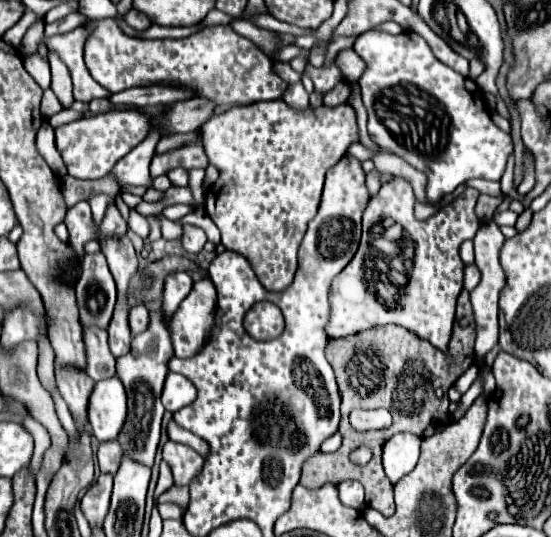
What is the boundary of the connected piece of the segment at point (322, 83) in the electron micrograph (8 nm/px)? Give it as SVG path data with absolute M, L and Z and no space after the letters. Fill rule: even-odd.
M336 59L326 67L314 67L314 65L306 65L306 69L304 69L304 73L312 79L312 83L314 83L314 89L316 89L316 93L320 93L320 95L326 95L326 93L330 93L338 83L344 83L346 79L344 79L344 75L342 75L342 71L340 71L340 67L338 67L338 63L336 63Z

